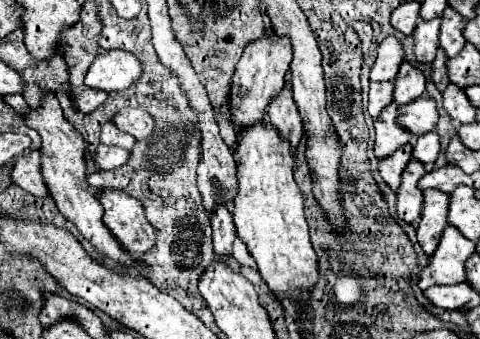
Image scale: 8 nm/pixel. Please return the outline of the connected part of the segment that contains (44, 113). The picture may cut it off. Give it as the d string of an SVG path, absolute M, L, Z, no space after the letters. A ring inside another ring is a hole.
M46 94L46 98L42 98L42 106L38 110L24 112L22 118L26 120L26 126L34 128L42 138L42 144L40 144L42 178L44 178L44 184L48 186L50 196L54 198L58 210L62 212L62 216L68 218L84 234L84 238L90 240L90 244L94 244L102 254L126 264L128 268L138 270L134 258L116 242L116 238L112 238L110 230L106 230L106 226L102 222L104 208L100 206L98 198L84 188L84 184L86 184L86 162L84 162L86 144L84 144L82 134L64 118L56 96Z

